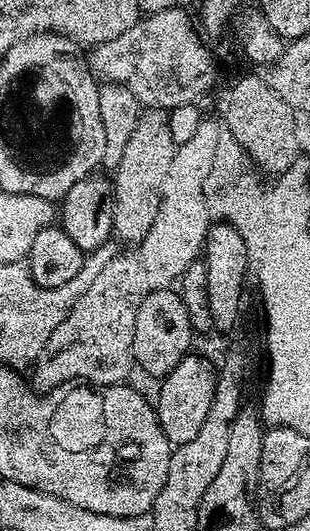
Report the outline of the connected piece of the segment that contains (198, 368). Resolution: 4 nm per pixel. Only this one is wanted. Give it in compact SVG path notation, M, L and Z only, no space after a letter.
M185 356L170 373L160 378L161 390L157 393L157 401L155 397L157 421L161 424L163 435L173 447L191 443L191 439L199 435L199 430L207 419L207 411L211 411L211 399L215 399L215 365L205 357L193 356Z

